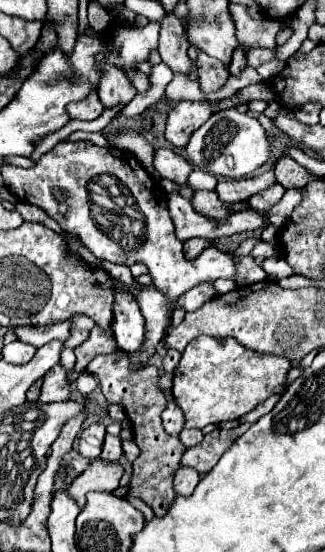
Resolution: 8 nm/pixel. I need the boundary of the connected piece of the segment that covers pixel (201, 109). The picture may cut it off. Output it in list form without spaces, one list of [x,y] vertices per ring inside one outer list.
[[[179,101],[173,111],[169,111],[167,117],[167,129],[165,129],[165,139],[171,141],[175,147],[183,149],[189,143],[189,137],[193,131],[197,131],[209,115],[213,115],[217,109],[213,109],[205,101]]]

